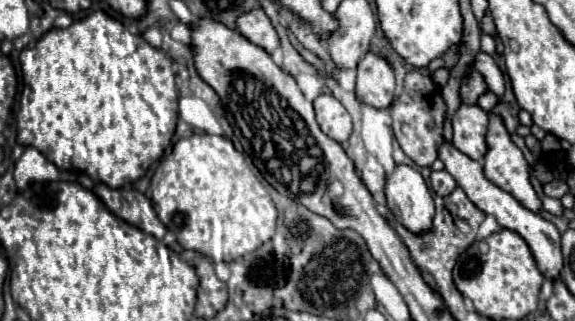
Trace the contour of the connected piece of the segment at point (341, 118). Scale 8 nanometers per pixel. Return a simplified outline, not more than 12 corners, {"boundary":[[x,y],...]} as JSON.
{"boundary":[[332,95],[314,99],[318,125],[334,141],[352,133],[352,117]]}

